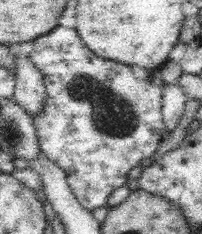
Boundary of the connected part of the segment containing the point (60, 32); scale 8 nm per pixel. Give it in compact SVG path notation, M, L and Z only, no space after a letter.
M57 26L53 31L47 32L45 35L40 35L33 40L33 46L27 58L33 62L35 68L39 69L44 79L46 87L46 98L44 99L43 111L39 115L32 116L33 125L35 126L40 151L43 156L47 156L51 161L54 161L65 173L67 183L72 189L72 193L79 200L83 208L90 212L97 207L105 207L107 205L107 197L115 191L118 187L125 185L127 181L127 172L133 167L140 165L142 159L150 158L157 146L163 139L165 124L162 116L162 95L163 86L152 83L151 80L141 80L133 74L133 69L127 64L111 61L110 59L103 59L99 55L95 55L81 39L76 28L64 28Z

